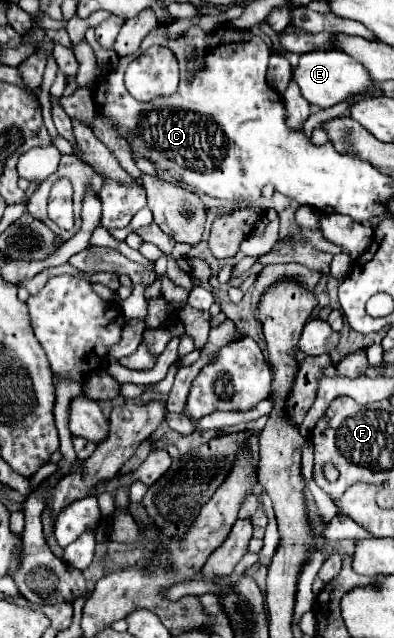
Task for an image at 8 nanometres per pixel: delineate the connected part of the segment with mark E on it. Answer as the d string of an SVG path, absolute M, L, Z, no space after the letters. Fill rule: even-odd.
M316 50L316 52L308 52L300 56L300 64L294 70L292 76L300 90L302 96L320 108L330 108L334 104L340 104L344 100L348 100L350 96L366 96L376 92L376 82L370 78L370 74L366 72L366 68L352 56L340 52L340 50Z

